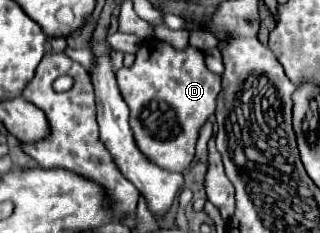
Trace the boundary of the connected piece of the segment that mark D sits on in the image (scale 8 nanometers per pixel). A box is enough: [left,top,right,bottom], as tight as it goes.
[116,40,220,172]

